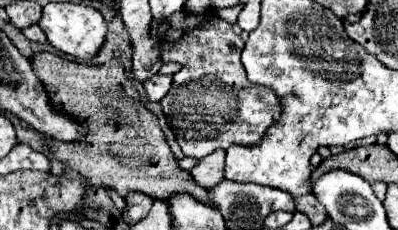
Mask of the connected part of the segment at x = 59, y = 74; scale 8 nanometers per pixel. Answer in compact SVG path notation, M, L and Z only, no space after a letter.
M37 52L31 66L45 84L51 102L59 110L75 114L75 120L87 128L87 136L81 142L57 142L49 138L55 158L67 162L69 168L77 170L93 186L117 188L121 198L129 192L143 192L153 200L167 200L169 194L187 192L207 202L207 190L201 188L189 172L177 166L155 114L141 104L133 80L125 74L121 62L109 60L103 66L87 66L57 54Z

